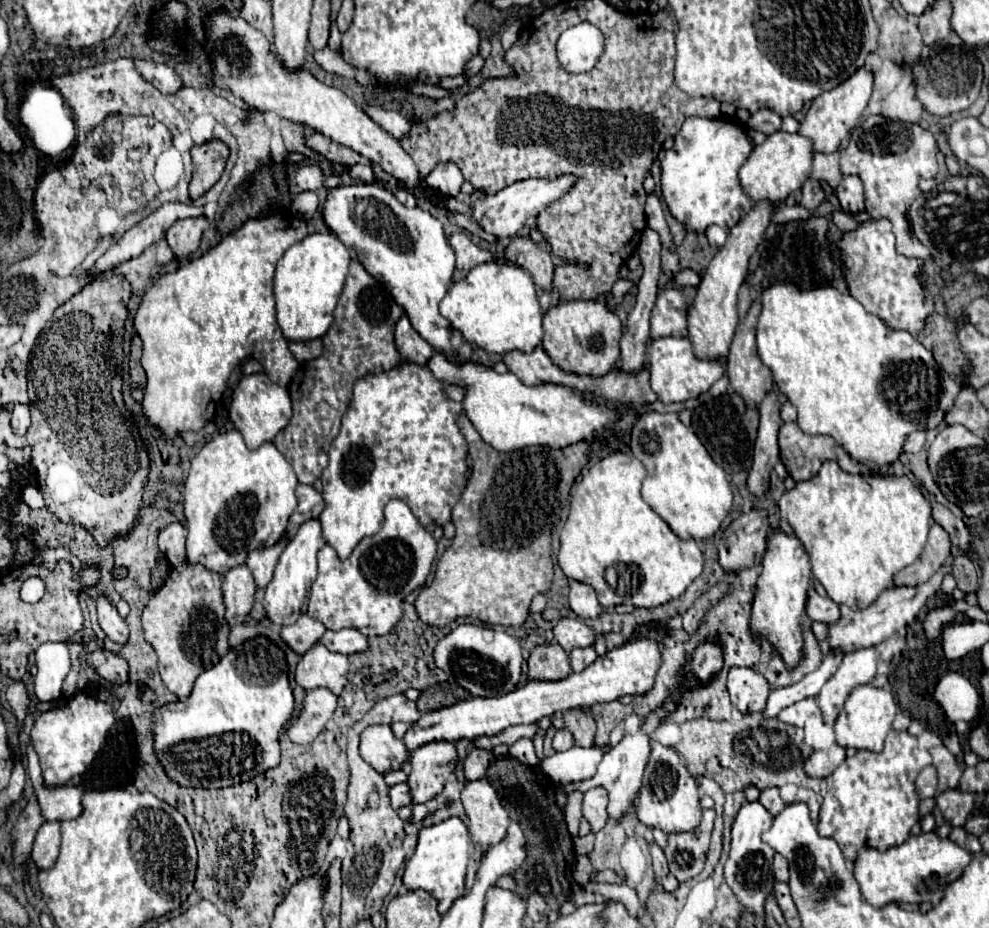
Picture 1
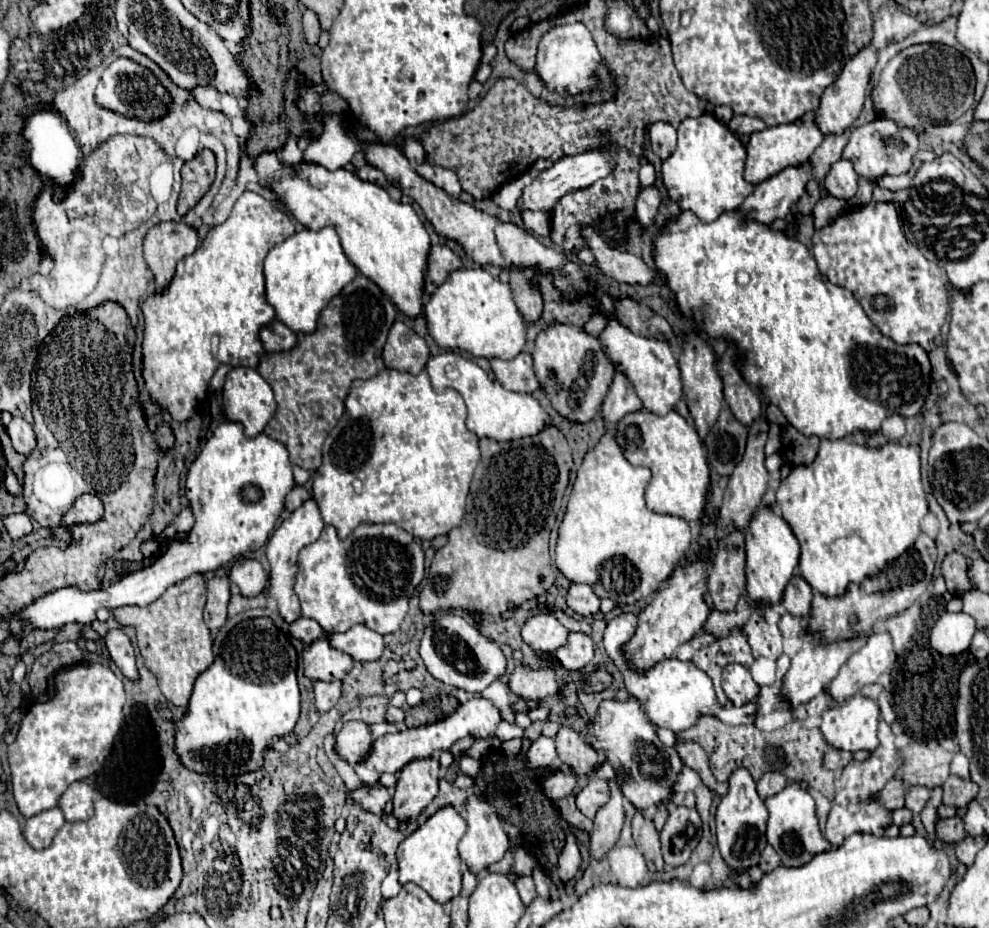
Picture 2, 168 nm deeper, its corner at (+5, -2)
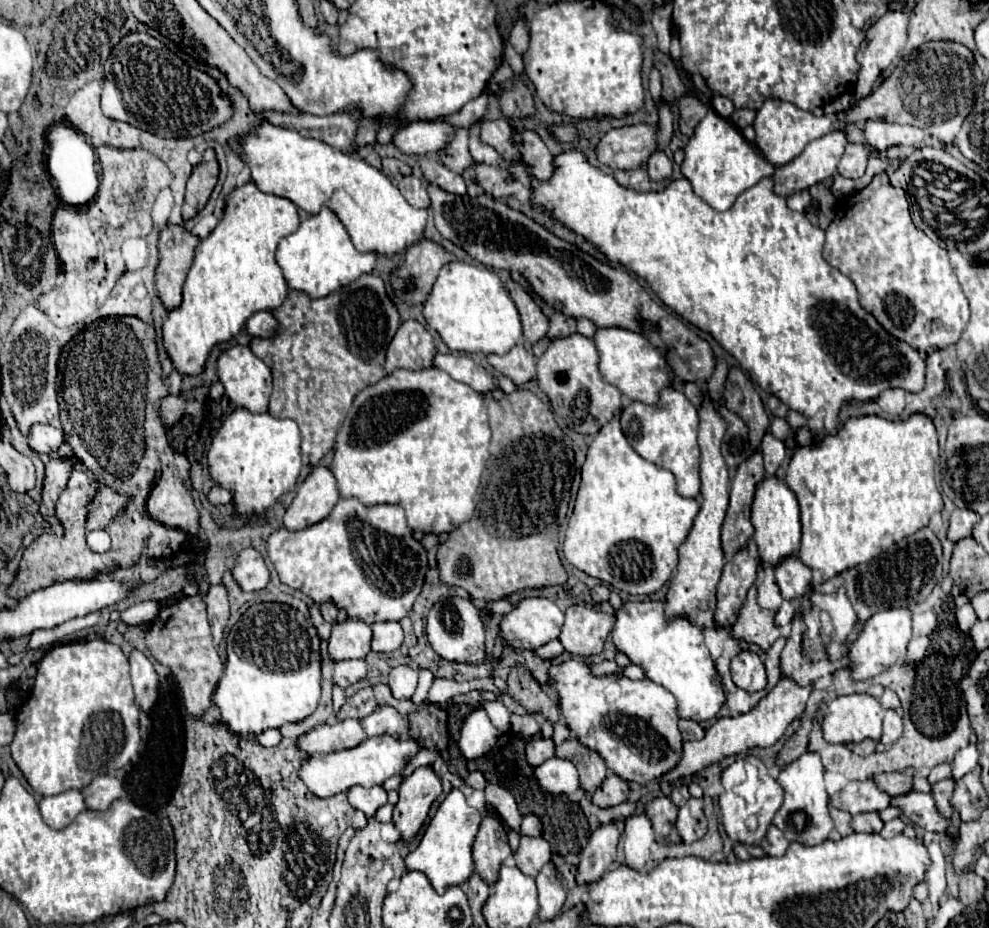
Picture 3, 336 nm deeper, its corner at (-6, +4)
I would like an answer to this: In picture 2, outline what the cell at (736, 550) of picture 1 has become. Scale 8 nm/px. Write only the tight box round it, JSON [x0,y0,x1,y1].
[708,530,746,610]

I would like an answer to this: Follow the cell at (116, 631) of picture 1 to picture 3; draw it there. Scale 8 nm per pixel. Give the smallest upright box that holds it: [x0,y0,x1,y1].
[129,650,159,714]

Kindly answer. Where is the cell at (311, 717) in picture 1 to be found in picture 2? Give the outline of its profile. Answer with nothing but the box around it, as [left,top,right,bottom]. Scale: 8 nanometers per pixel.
[314,682,340,714]

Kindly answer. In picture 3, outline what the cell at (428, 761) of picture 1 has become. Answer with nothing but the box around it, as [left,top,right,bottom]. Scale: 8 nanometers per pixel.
[393,768,441,842]

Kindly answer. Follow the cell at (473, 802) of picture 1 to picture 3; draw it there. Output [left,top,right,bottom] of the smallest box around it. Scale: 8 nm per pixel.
[473,814,511,884]

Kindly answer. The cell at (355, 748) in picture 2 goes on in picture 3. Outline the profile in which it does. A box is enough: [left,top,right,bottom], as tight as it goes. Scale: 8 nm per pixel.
[297,720,365,756]

